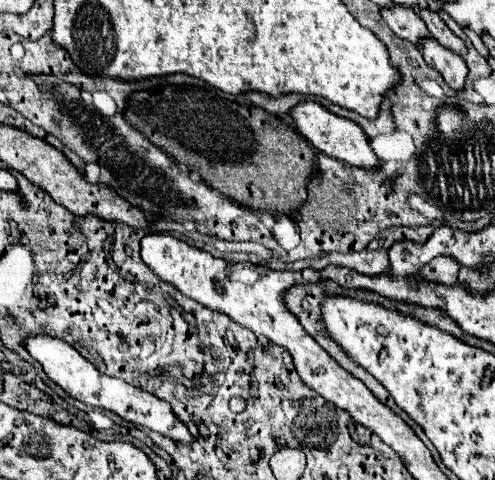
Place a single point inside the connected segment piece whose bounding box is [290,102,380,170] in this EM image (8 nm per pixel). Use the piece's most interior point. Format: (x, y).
(336, 137)

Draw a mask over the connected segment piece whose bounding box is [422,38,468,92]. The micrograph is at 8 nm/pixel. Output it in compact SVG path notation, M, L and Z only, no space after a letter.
M434 38L422 42L422 54L424 54L426 64L430 68L438 70L440 76L444 78L444 82L452 90L460 92L464 88L464 82L468 76L468 66L458 54L450 52L448 48L442 48L442 44L438 44Z

